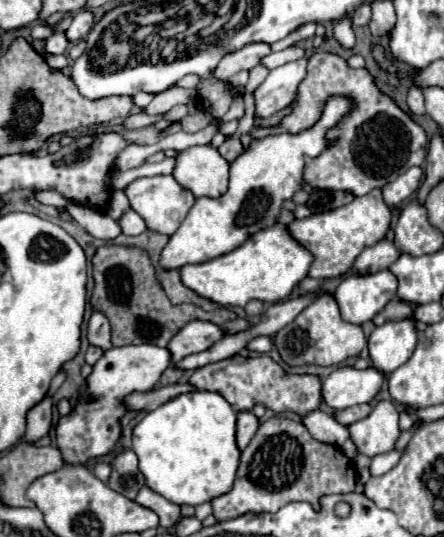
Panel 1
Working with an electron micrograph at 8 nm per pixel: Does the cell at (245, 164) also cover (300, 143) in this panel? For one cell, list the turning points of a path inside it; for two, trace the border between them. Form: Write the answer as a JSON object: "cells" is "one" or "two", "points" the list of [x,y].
{"cells":"one","points":[[272,156]]}

